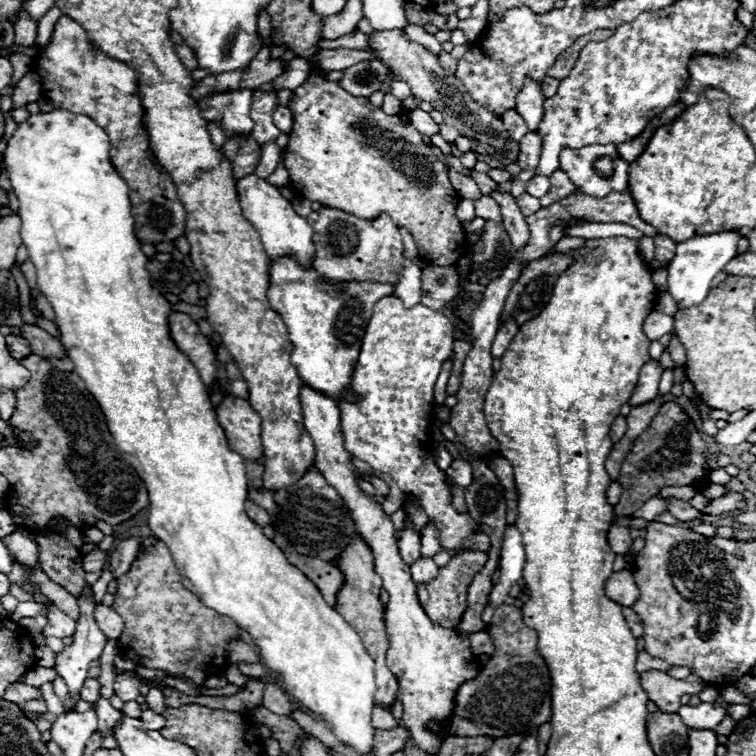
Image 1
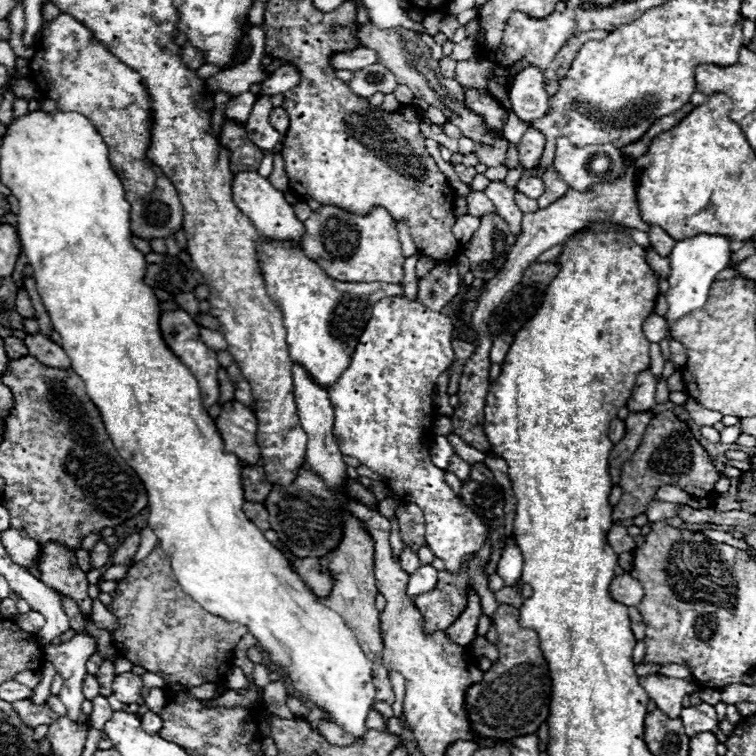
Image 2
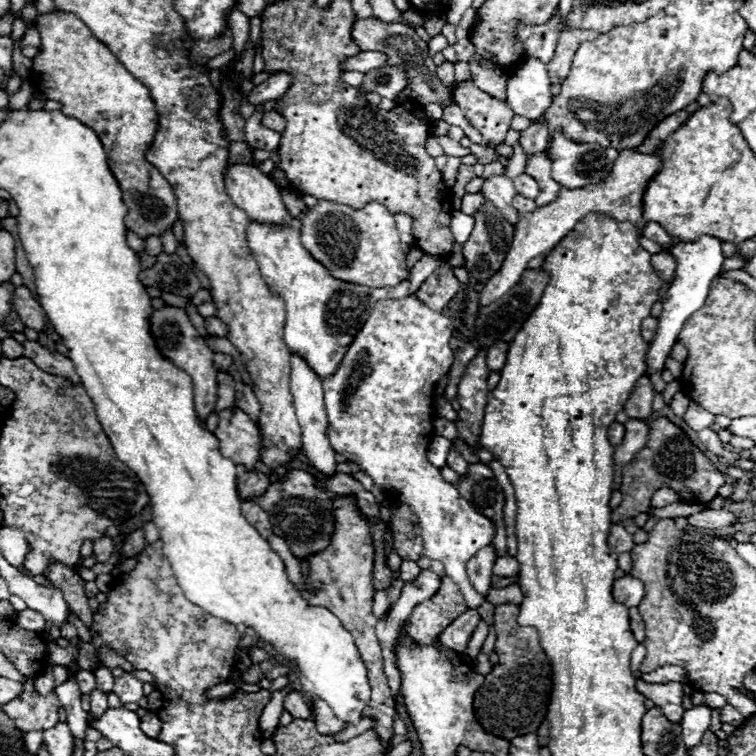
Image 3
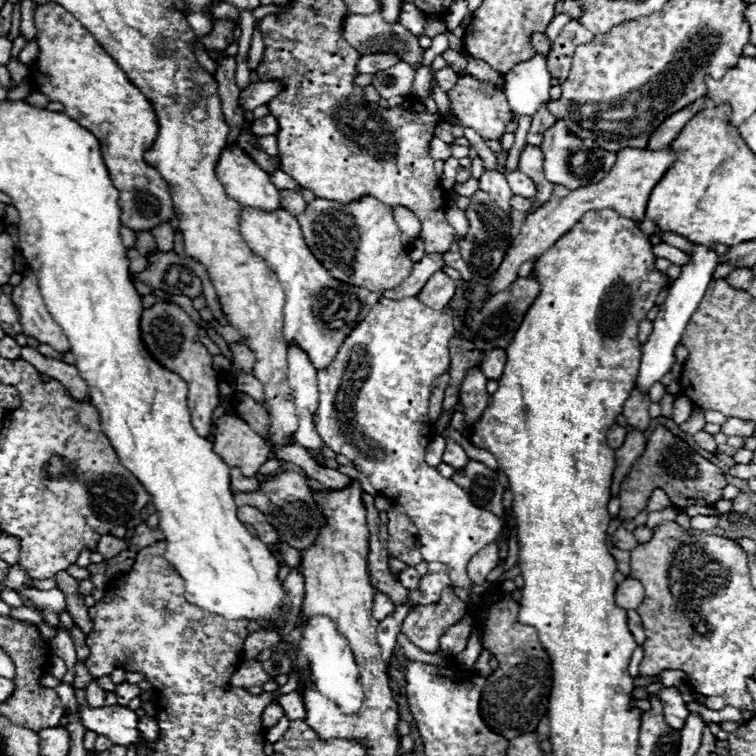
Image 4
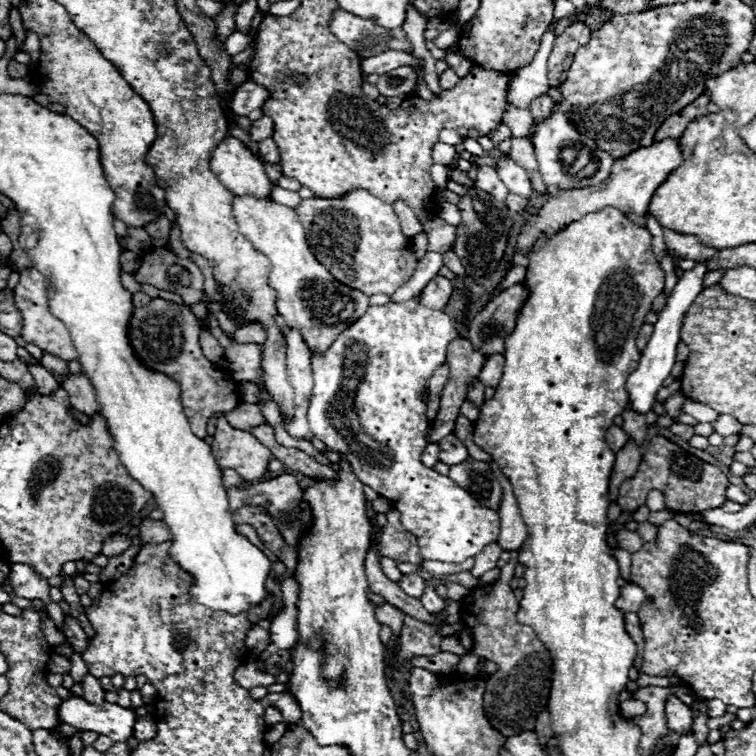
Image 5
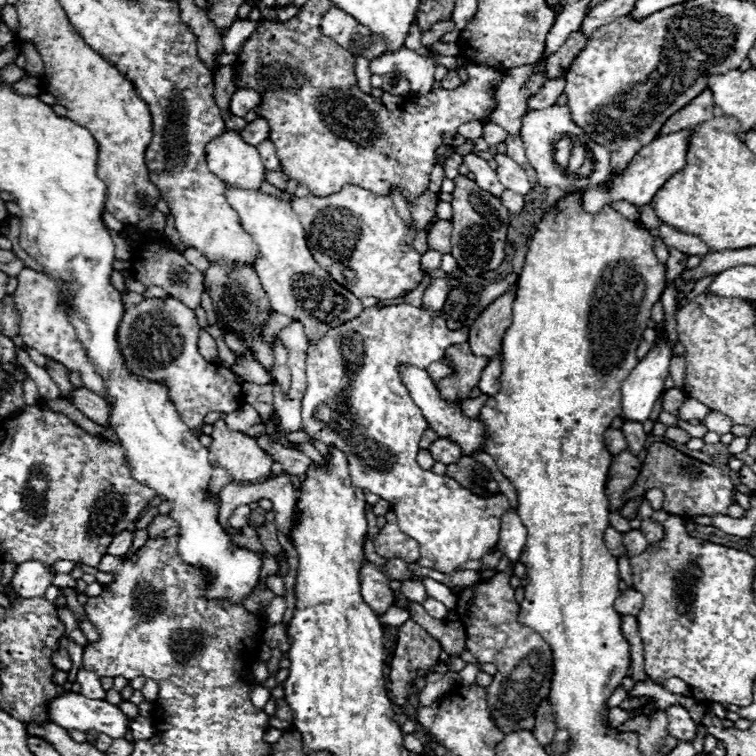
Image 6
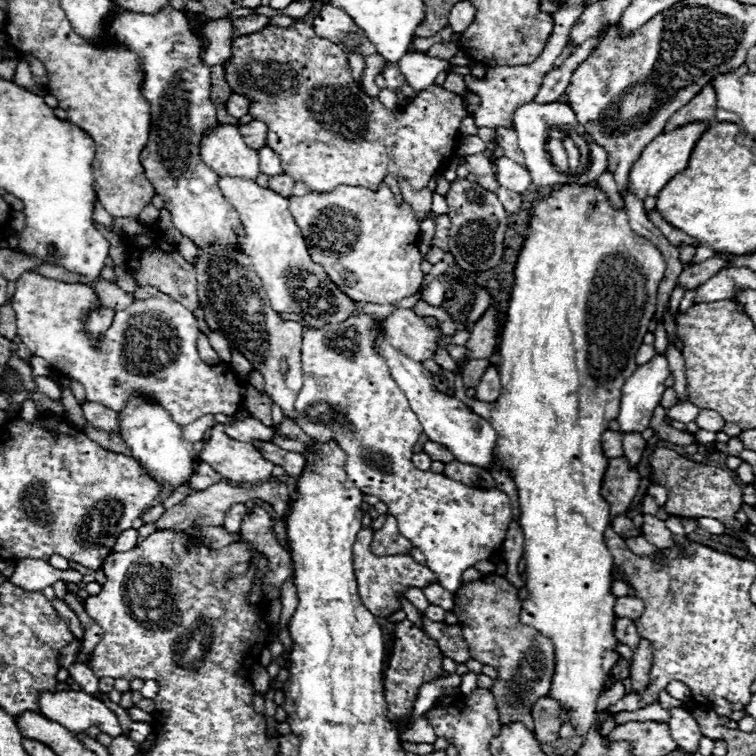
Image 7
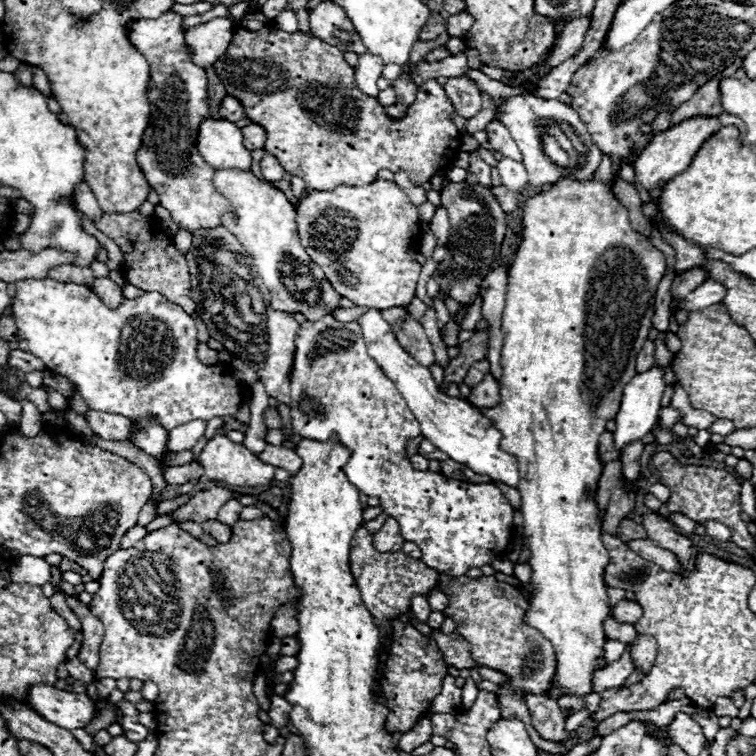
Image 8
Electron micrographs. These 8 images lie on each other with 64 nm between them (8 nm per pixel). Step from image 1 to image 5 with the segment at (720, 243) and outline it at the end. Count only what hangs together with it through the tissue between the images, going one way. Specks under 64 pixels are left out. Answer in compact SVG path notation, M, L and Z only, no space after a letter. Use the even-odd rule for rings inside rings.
M696 262L696 266L692 270L686 270L680 278L678 284L672 292L672 296L668 298L664 310L658 316L658 322L654 324L654 334L650 338L650 342L646 344L640 364L634 370L634 374L630 374L630 378L626 380L626 392L630 394L628 402L632 404L634 412L640 414L648 414L650 408L654 406L654 398L658 394L658 390L662 388L662 382L670 376L670 370L676 362L676 344L680 342L680 326L682 326L682 318L686 314L686 310L690 308L690 304L694 302L694 298L702 292L702 278L706 274L706 262Z

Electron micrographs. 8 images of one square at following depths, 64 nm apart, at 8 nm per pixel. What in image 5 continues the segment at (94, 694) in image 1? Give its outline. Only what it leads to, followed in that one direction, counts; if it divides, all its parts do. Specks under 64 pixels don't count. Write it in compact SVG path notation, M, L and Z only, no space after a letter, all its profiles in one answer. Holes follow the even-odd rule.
M74 652L74 654L72 654L72 668L70 668L72 680L74 680L74 682L80 682L86 672L88 672L88 668L86 668L86 664L84 664L84 660L82 660L82 654Z

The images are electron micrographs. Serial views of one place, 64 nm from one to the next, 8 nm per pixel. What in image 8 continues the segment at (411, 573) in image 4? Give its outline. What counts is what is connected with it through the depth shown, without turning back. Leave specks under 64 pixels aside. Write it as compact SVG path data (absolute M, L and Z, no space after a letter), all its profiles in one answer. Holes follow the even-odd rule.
M414 596L414 598L412 598L412 614L414 614L416 620L420 620L420 622L428 622L430 612L432 612L432 610L430 610L426 598L422 598L422 596Z

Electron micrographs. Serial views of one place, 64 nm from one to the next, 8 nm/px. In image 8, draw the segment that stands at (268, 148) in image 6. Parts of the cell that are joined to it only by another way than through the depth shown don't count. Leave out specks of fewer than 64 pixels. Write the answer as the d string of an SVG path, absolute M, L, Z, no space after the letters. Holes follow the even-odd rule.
M266 152L264 160L262 160L262 176L264 176L264 180L278 182L278 180L284 178L284 174L286 174L286 170L280 166L280 162L272 154Z

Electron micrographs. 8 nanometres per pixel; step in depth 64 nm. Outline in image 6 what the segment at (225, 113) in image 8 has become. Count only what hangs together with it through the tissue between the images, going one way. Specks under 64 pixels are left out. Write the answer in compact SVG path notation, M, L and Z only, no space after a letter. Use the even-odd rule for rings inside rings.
M236 90L232 94L232 100L230 100L230 112L234 116L244 116L246 112L254 110L260 102L260 94L254 92L254 90Z

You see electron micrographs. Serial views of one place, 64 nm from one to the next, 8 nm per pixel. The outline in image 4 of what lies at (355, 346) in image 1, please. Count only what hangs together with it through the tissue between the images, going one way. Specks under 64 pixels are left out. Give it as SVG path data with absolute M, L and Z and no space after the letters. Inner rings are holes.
M242 206L240 218L242 218L240 230L248 246L270 264L272 272L276 274L284 290L284 336L288 340L296 340L296 344L302 350L306 350L308 358L316 368L324 368L332 362L342 344L342 338L350 334L350 330L368 314L368 310L378 302L380 296L386 296L390 300L416 296L428 282L428 278L444 268L442 254L426 254L420 262L414 264L412 274L396 290L386 290L382 294L368 292L366 288L350 286L330 276L330 272L314 258L314 254L306 246L302 238L302 228L296 216L292 216L288 210L278 208L274 212L264 212L264 210L246 210Z

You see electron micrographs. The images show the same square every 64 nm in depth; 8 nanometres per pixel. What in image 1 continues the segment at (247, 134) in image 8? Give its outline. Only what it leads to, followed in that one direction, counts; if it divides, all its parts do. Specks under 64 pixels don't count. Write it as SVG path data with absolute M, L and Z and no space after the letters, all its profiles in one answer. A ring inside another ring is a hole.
M278 106L274 110L274 124L278 126L280 132L286 132L288 134L292 130L292 112L290 112L290 108Z

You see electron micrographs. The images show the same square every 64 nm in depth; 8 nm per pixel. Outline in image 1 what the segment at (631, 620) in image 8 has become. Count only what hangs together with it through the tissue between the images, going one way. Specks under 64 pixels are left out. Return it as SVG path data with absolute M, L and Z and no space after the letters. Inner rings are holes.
M630 570L614 572L606 580L606 596L622 606L634 606L634 602L640 598L640 590L632 578Z

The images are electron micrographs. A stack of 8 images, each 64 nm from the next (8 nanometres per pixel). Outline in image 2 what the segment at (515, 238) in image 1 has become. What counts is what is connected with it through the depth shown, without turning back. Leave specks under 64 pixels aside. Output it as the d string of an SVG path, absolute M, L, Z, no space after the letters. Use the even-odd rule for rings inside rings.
M502 180L500 182L490 182L488 188L484 190L484 194L492 200L496 212L506 220L506 224L510 226L510 230L514 234L520 234L520 222L522 222L522 212L518 210L518 206L514 204L514 194L516 190L506 186Z

